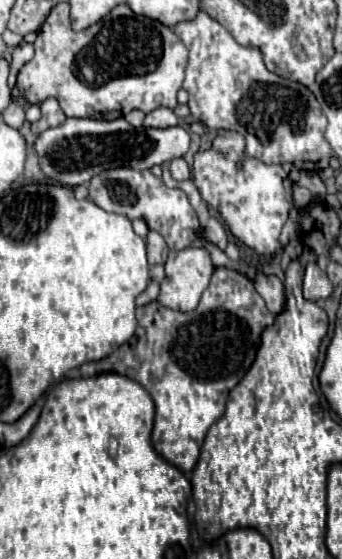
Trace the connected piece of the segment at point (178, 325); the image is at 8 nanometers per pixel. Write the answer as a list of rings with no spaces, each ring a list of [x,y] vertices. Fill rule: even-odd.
[[[215,268],[211,284],[193,312],[175,312],[159,302],[137,308],[139,326],[135,336],[109,358],[83,364],[79,372],[83,378],[115,372],[139,382],[155,402],[155,426],[151,432],[155,452],[181,472],[191,472],[209,426],[223,416],[229,390],[251,368],[261,332],[273,320],[275,316],[265,308],[265,300],[261,300],[245,274]]]

